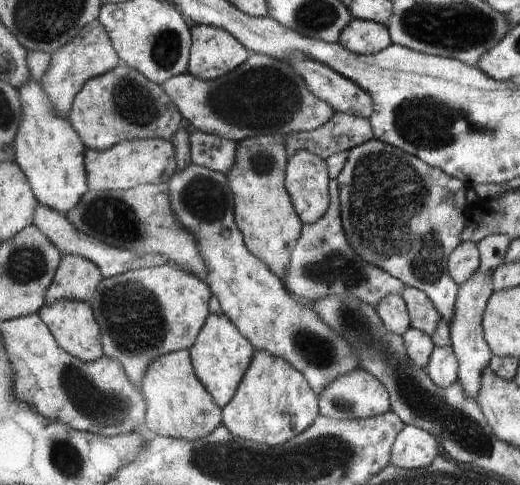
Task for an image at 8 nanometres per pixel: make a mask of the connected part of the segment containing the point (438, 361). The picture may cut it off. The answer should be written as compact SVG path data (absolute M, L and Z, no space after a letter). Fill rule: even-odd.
M452 345L433 346L425 372L438 388L447 388L457 380L457 358Z

